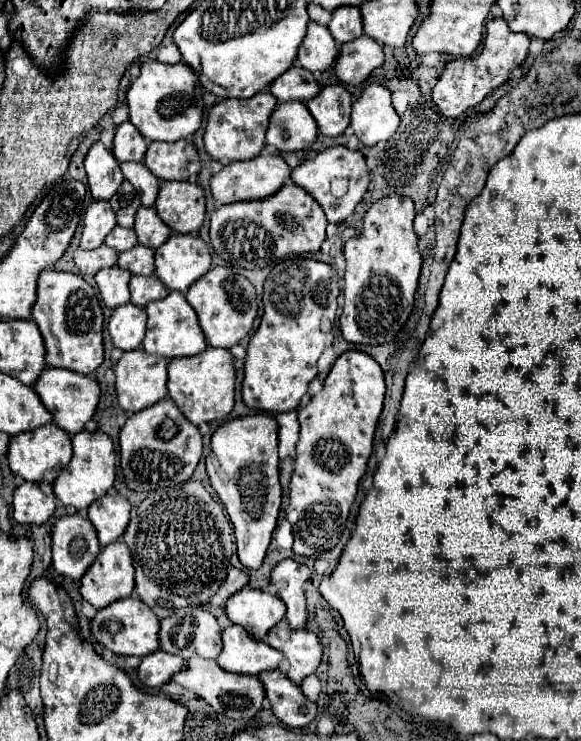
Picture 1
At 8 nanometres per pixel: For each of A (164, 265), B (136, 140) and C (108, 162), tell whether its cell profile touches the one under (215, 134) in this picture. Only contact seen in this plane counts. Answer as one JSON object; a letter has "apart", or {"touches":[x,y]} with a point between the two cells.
{"A":"apart","B":"apart","C":"apart"}

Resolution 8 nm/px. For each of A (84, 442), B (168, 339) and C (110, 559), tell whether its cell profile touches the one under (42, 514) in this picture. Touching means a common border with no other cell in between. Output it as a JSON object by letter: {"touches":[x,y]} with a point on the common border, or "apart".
{"A":{"touches":[54,492]},"B":"apart","C":"apart"}

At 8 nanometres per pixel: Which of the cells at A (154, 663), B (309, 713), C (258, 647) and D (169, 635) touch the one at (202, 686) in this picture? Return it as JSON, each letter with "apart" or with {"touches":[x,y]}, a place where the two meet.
{"A":{"touches":[181,671]},"B":{"touches":[263,686]},"C":{"touches":[233,672]},"D":{"touches":[201,657]}}

